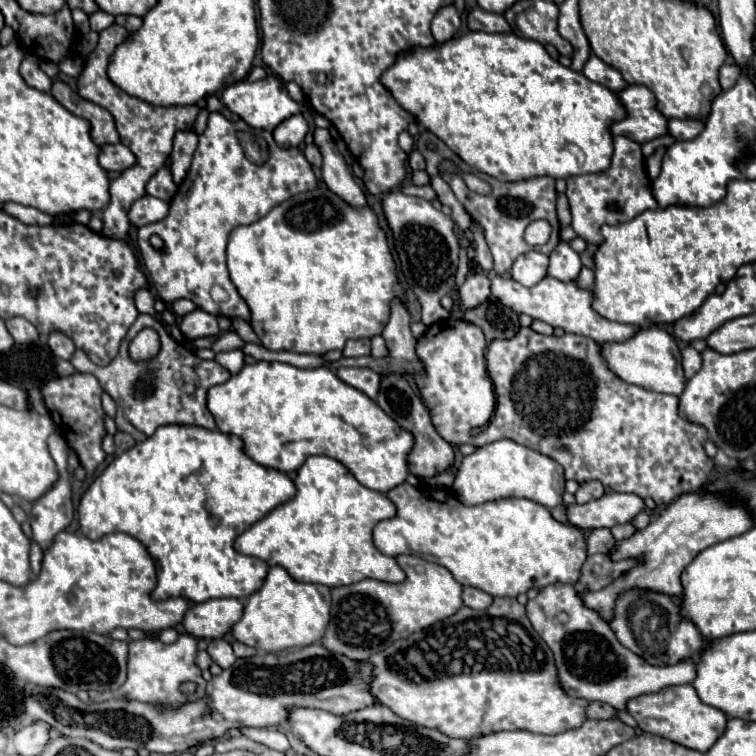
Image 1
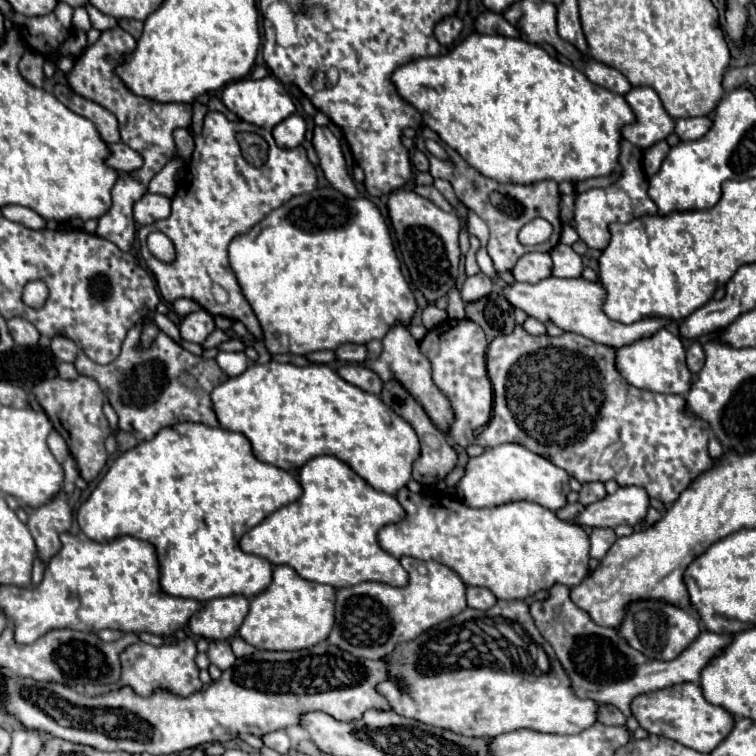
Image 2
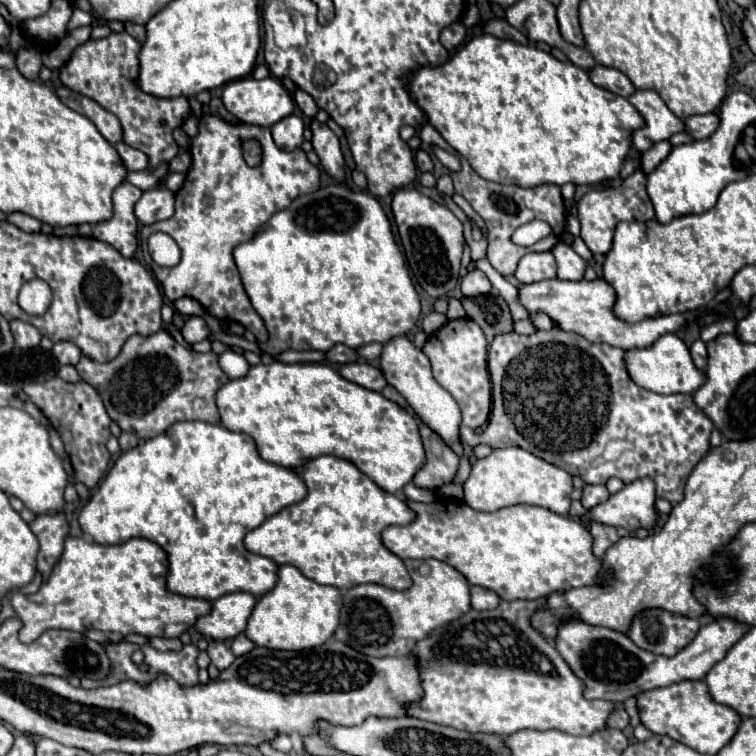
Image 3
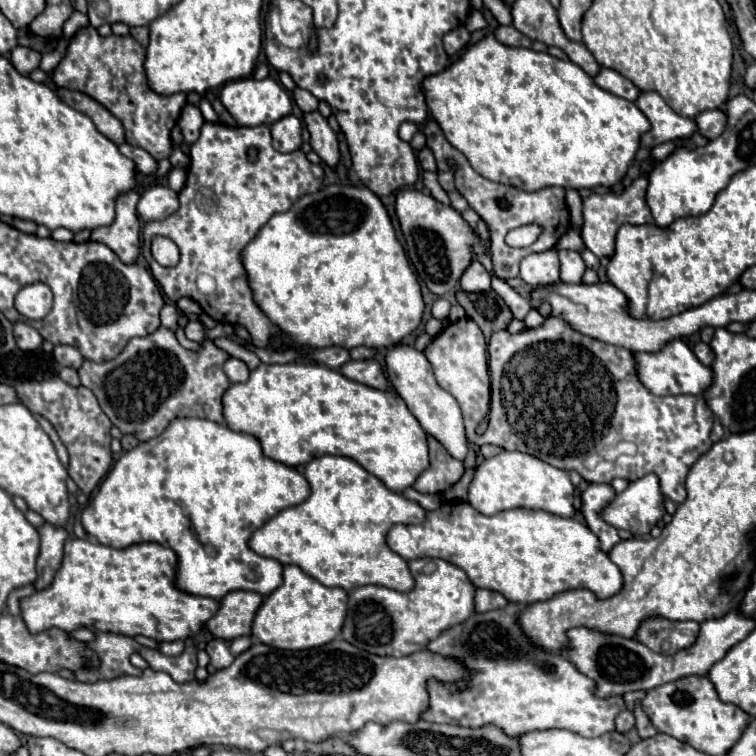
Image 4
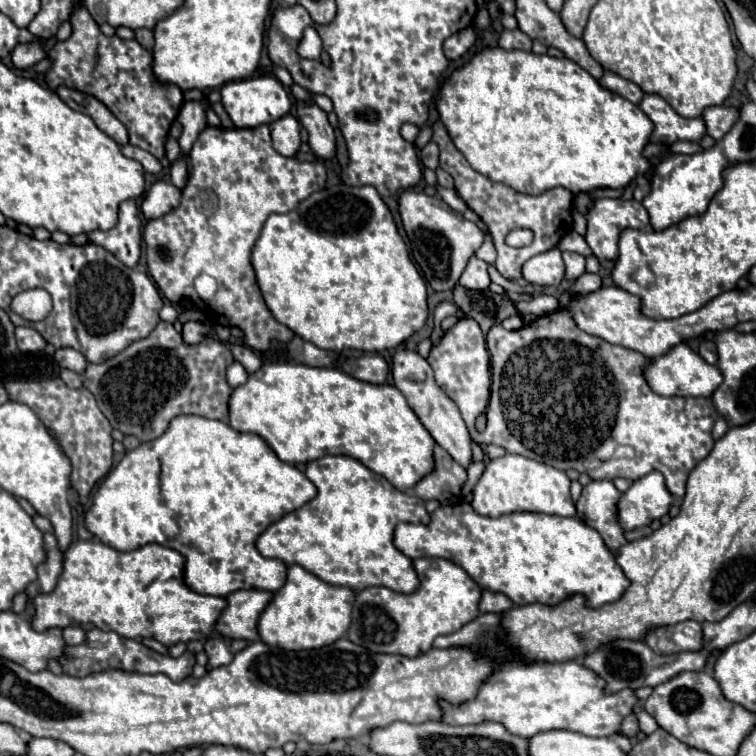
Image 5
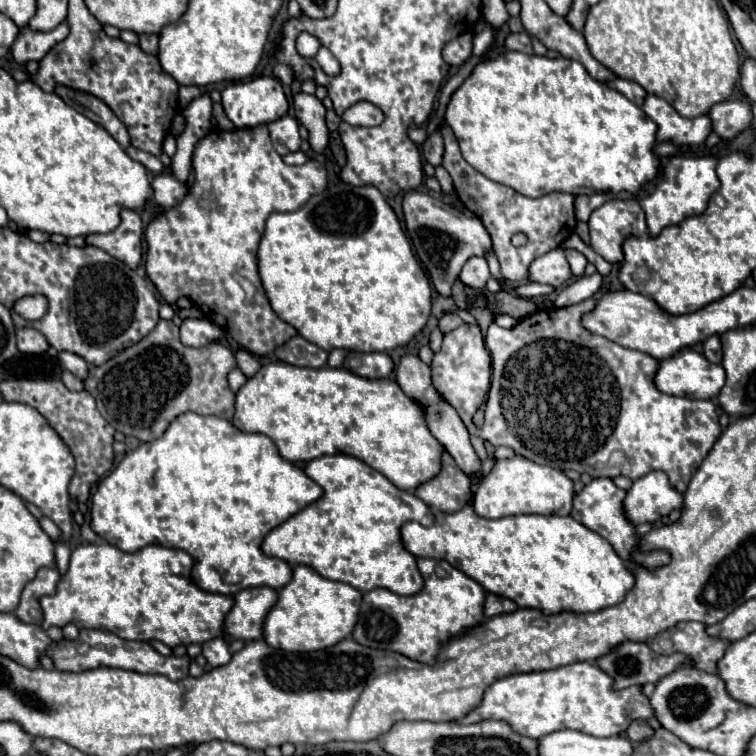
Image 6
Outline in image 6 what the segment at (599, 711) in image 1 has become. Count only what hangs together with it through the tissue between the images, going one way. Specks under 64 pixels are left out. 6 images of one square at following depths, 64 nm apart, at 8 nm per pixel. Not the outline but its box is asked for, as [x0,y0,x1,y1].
[628,720,654,742]

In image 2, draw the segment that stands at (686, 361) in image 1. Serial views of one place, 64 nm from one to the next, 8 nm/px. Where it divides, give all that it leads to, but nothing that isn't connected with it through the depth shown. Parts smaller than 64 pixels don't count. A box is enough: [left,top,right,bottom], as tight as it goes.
[686,340,704,374]

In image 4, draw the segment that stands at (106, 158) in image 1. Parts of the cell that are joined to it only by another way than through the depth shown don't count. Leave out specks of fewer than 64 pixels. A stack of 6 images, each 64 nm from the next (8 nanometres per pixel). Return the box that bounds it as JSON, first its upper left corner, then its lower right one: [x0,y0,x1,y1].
[118,144,158,174]

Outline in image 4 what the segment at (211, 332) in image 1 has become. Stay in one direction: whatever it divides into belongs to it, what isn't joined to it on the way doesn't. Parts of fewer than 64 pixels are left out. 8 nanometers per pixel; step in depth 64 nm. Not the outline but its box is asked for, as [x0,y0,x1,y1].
[184,320,204,342]

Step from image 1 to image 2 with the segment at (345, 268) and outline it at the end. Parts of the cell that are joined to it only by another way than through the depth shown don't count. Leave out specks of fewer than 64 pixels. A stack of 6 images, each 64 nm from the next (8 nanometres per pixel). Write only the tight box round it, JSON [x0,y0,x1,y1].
[230,186,418,354]

